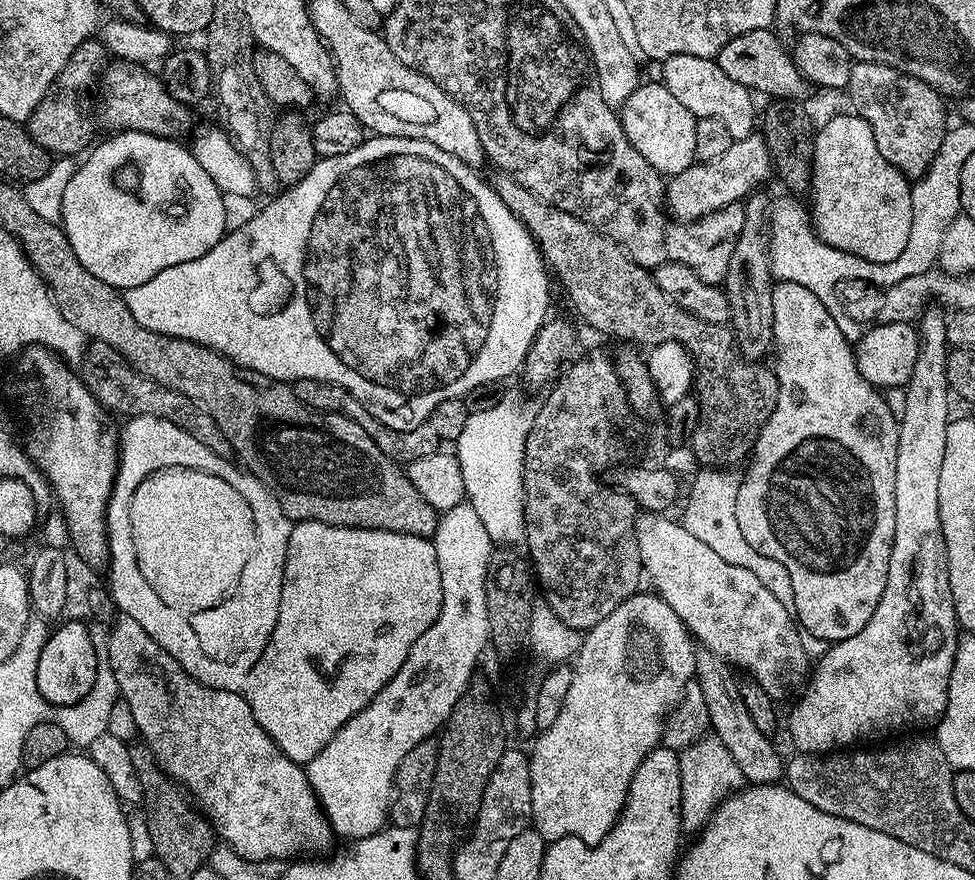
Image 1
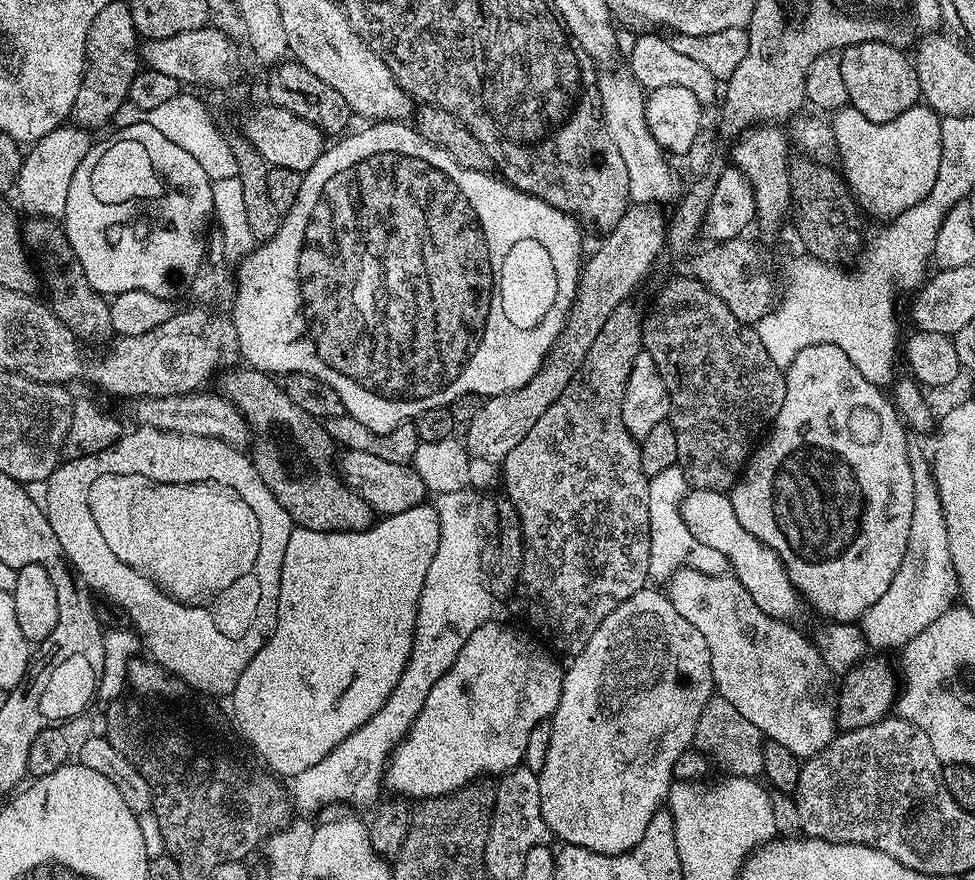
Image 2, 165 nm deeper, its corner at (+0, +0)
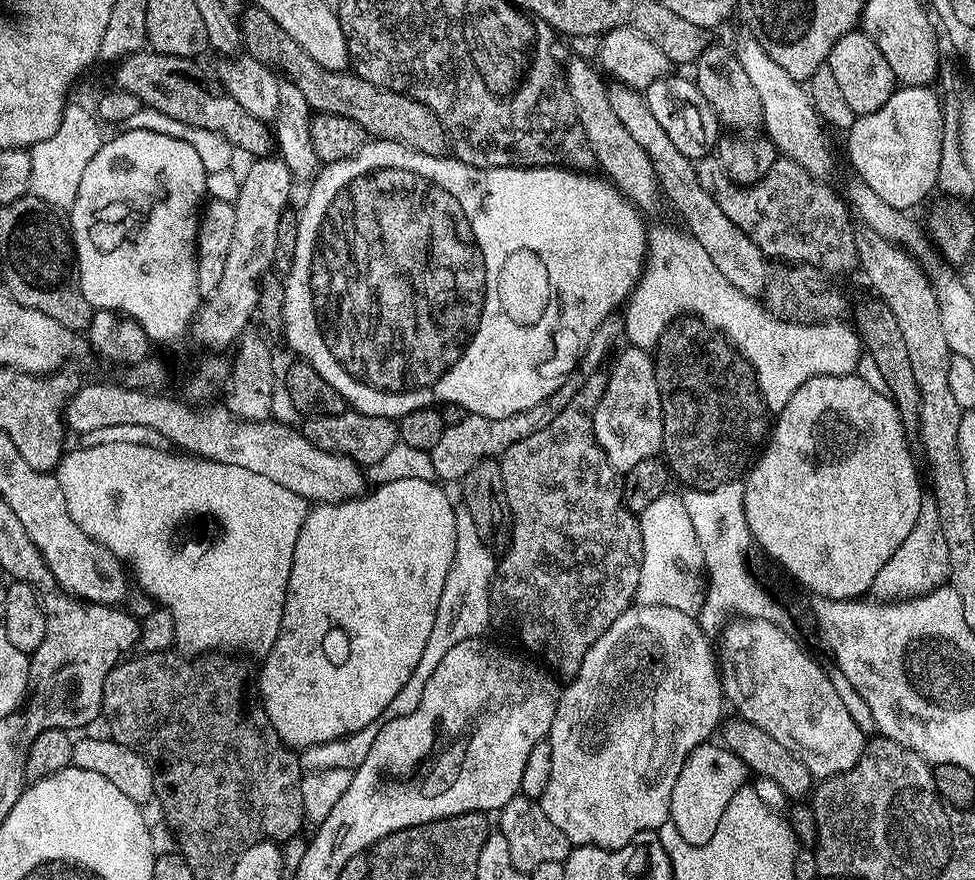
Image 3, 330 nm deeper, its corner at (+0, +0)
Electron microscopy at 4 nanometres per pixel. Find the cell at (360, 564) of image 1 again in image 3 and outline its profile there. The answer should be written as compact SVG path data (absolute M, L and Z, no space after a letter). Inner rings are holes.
M403 478L396 482L386 482L379 486L373 487L367 494L361 494L351 500L341 500L339 504L316 504L315 507L305 515L302 526L300 527L300 533L296 538L296 545L292 550L292 565L288 568L290 570L290 578L288 579L288 589L284 595L284 613L280 616L280 623L278 625L278 631L280 633L276 636L276 641L272 644L272 649L268 652L268 657L264 660L264 665L260 668L260 688L258 684L258 699L263 707L265 714L268 715L268 721L270 726L274 728L278 734L278 738L284 744L288 745L293 750L303 750L310 747L312 744L321 744L322 742L330 742L331 740L337 740L343 736L349 736L354 734L358 730L363 728L373 727L385 715L384 711L391 706L396 700L396 695L407 686L408 680L410 681L416 675L416 667L418 662L422 658L422 654L426 650L426 642L430 642L430 630L434 628L434 618L436 617L436 611L438 610L438 598L442 598L442 586L444 585L444 579L446 574L450 574L450 566L454 562L454 546L456 545L456 517L458 515L457 509L452 509L452 500L439 488L439 483L431 480L423 481L422 478Z

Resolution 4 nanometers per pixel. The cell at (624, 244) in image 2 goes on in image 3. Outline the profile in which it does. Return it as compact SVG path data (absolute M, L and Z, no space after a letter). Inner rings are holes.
M601 326L593 332L592 337L587 340L582 349L582 355L576 368L569 374L568 379L557 392L550 394L550 398L546 398L538 406L530 406L530 410L522 410L518 414L510 414L506 418L486 418L469 414L458 426L445 427L442 438L438 438L438 446L434 446L431 450L435 475L441 481L460 482L480 460L499 458L510 446L514 446L514 442L522 442L522 438L530 438L530 434L542 430L542 426L549 424L564 409L572 395L587 380L601 371L600 363L603 362L604 355L607 354L608 347L612 344L606 329L607 327Z

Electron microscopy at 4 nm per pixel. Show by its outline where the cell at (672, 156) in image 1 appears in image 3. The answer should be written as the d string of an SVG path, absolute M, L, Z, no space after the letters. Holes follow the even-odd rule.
M665 74L659 76L646 90L646 99L650 106L650 114L658 118L658 126L670 134L670 142L682 150L682 154L695 162L702 156L709 155L713 151L718 139L718 121L711 106L702 98L695 83L684 76L672 76Z

